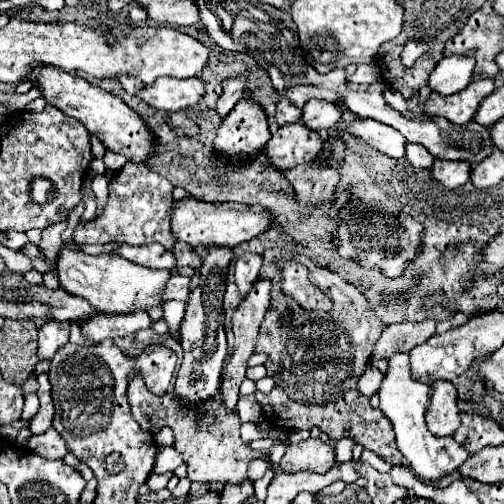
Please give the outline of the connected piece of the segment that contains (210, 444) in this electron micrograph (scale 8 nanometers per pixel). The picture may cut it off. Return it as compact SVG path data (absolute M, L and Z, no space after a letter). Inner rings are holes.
M168 389L168 393L170 395L160 395L160 397L150 393L128 393L128 403L132 407L134 419L150 433L154 433L162 425L168 425L174 431L174 447L178 453L182 453L184 461L188 463L190 481L242 483L248 479L248 465L254 459L262 459L272 467L270 453L254 451L246 443L242 443L236 423L238 413L230 415L230 411L222 407L222 401L204 403L202 407L198 407L198 411L194 411L194 409L178 407L178 403L174 403L172 389Z

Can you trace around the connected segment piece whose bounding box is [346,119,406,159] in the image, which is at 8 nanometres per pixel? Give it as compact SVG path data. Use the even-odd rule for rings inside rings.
M362 119L362 121L354 121L346 127L352 135L356 137L362 137L366 143L370 143L372 147L376 147L378 151L394 157L394 159L400 159L404 157L404 145L406 145L406 137L394 129L394 127L388 127L388 125L382 125L374 119Z

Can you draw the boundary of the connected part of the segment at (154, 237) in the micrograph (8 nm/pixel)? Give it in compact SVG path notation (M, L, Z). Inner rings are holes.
M128 161L116 172L114 181L109 186L108 201L102 215L94 217L90 223L78 227L74 231L74 241L78 245L88 243L128 243L128 245L148 245L160 243L166 249L172 249L176 239L170 235L170 207L174 207L172 197L174 185L150 171L143 164Z

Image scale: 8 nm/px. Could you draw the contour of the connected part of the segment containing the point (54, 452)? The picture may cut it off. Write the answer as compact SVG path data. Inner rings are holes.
M54 427L42 435L32 435L28 441L28 449L46 459L64 459L70 453L68 445Z

